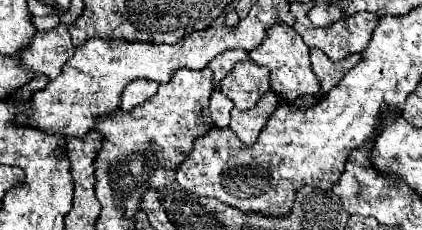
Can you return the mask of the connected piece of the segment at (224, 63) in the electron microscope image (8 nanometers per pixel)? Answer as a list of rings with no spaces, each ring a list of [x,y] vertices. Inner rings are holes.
[[[230,49],[230,51],[224,51],[222,55],[218,55],[208,67],[214,71],[214,83],[216,83],[216,87],[218,87],[218,83],[232,71],[232,67],[236,65],[236,63],[240,63],[240,61],[244,61],[244,59],[250,59],[250,55],[248,55],[248,51],[244,51],[244,49]]]

